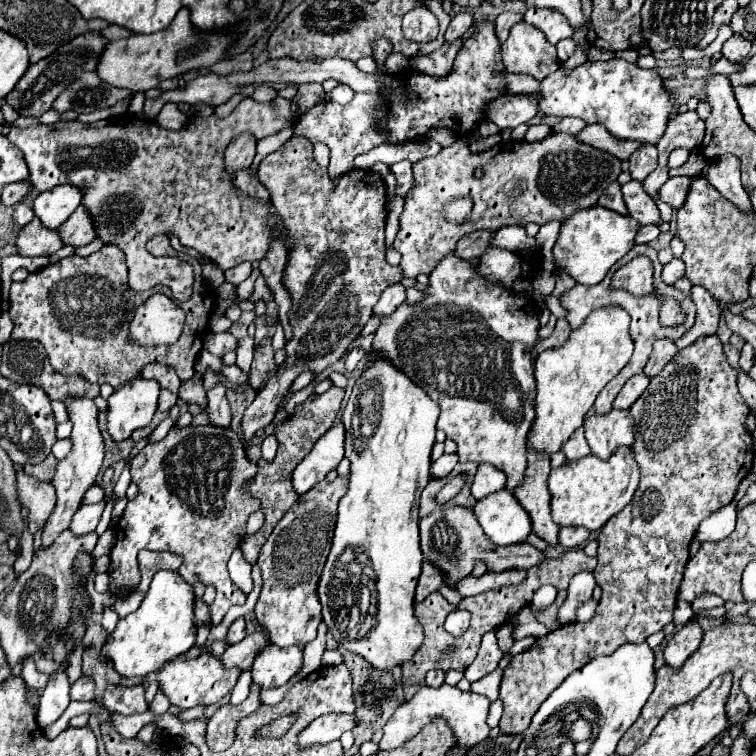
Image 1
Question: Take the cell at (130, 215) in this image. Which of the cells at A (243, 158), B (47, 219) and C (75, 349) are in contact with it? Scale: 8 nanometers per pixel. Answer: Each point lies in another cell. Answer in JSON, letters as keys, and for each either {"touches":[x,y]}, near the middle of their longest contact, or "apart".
{"A":{"touches":[228,145]},"B":{"touches":[71,185]},"C":{"touches":[126,266]}}

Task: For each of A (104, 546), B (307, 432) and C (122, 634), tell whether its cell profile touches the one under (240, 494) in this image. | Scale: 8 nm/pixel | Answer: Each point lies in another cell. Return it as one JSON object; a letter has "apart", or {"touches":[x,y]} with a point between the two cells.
{"A":{"touches":[115,539]},"B":{"touches":[250,491]},"C":{"touches":[185,580]}}

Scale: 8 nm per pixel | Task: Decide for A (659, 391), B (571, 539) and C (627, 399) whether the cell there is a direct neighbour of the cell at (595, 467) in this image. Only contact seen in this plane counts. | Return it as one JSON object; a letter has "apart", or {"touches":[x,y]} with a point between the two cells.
{"A":{"touches":[633,494]},"B":{"touches":[576,526]},"C":"apart"}

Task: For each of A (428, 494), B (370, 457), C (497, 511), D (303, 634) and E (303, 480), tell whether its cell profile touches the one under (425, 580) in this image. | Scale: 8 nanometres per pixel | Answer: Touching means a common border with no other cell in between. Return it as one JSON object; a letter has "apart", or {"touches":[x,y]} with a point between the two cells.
{"A":"apart","B":{"touches":[417,582]},"C":"apart","D":"apart","E":"apart"}

